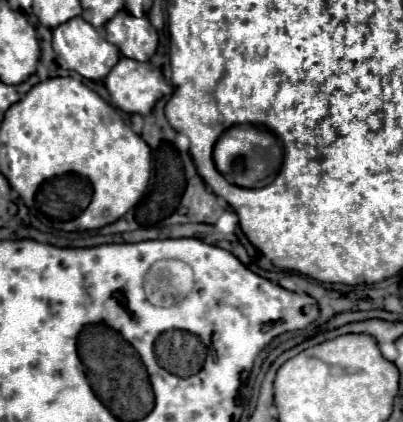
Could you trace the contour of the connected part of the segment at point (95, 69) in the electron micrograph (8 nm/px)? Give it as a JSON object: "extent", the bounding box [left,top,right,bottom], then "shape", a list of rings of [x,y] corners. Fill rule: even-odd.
{"extent":[52,16,120,80],"shape":[[[80,16],[60,24],[58,28],[52,30],[52,34],[54,34],[52,46],[54,46],[54,52],[56,52],[58,66],[66,68],[66,70],[74,70],[88,80],[104,78],[112,70],[112,66],[120,60],[120,50],[116,50],[116,46],[110,44],[99,29],[94,28],[92,24],[88,24]]]}

